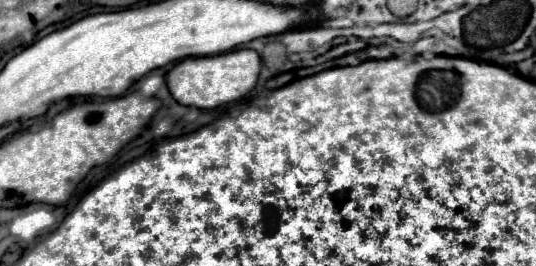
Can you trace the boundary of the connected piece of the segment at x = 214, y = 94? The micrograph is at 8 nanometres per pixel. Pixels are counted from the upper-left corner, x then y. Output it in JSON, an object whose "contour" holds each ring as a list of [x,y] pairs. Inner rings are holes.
{"contour":[[[231,50],[217,56],[203,56],[203,58],[185,58],[175,64],[167,74],[167,86],[173,98],[179,104],[195,106],[203,110],[217,108],[227,102],[235,102],[251,92],[257,84],[261,72],[261,58],[255,50]]]}

